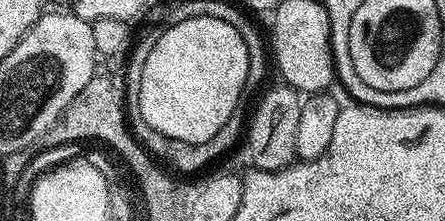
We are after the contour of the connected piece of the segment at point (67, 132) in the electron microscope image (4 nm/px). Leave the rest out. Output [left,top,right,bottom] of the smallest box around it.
[40,73,136,154]

